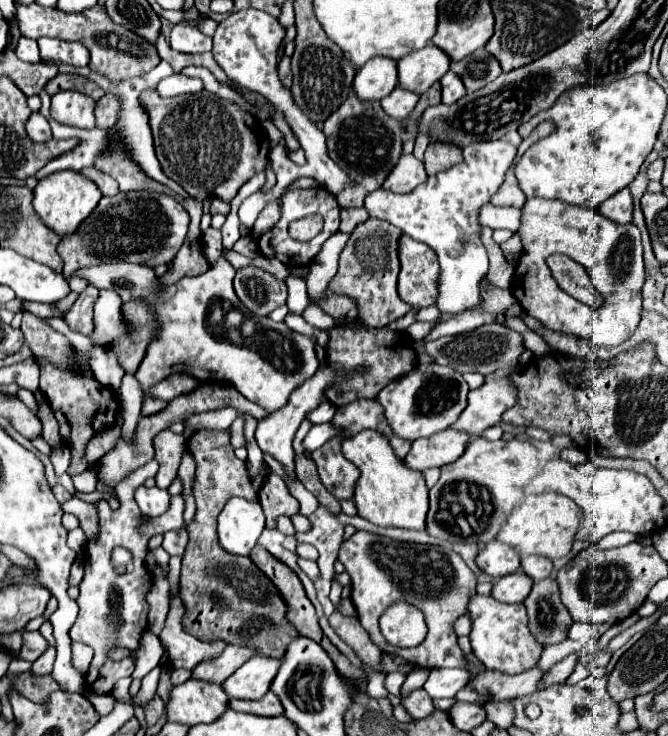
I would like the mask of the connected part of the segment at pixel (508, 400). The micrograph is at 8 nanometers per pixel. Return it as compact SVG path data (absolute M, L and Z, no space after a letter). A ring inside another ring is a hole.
M517 367L487 375L485 385L481 385L477 391L471 391L467 409L459 415L459 421L455 421L451 429L479 437L485 429L499 425L501 415L515 405L515 389L507 379L507 375L513 371L517 371Z

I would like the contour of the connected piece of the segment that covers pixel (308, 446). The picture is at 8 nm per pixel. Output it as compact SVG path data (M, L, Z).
M323 423L323 425L313 425L311 431L307 433L307 437L303 439L303 449L313 453L315 449L319 449L327 439L331 439L337 433L337 429L333 429L331 423Z

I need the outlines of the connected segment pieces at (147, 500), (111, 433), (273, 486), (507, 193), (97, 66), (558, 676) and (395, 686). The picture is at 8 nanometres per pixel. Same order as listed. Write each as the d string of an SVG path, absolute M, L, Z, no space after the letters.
M141 485L135 489L135 501L137 501L143 515L157 517L169 507L169 493L159 487Z
M115 425L98 433L88 442L84 458L90 465L99 461L100 458L109 452L121 435L121 427Z
M271 473L265 481L265 485L259 491L259 503L265 511L267 521L275 521L279 515L295 515L299 513L299 501L289 493L285 481Z
M513 167L507 171L505 175L505 181L503 185L497 189L497 193L491 197L491 203L493 205L499 205L499 207L521 207L525 203L525 195L523 191L519 189L519 183L513 175Z
M35 3L19 5L17 21L19 21L19 29L21 29L21 33L25 37L31 37L31 39L55 37L55 39L83 43L91 53L89 69L95 71L95 73L101 73L109 81L125 81L125 79L143 75L143 73L151 71L153 67L157 67L159 61L161 61L159 55L157 55L157 49L153 45L149 45L139 35L129 33L121 25L115 25L107 17L105 7L101 7L101 5L95 5L95 7L91 7L91 9L83 11L83 13L73 13L73 15L61 13L55 7L45 9L45 7L39 7Z
M571 653L571 655L567 655L565 659L561 659L559 663L555 663L555 665L545 673L545 679L541 681L541 685L539 685L537 691L547 689L547 687L551 687L551 685L555 685L555 683L563 683L563 681L571 675L575 663L577 663L577 653Z
M393 673L393 675L387 675L387 677L385 677L385 689L387 689L391 695L397 695L397 697L399 697L401 685L403 685L403 673Z

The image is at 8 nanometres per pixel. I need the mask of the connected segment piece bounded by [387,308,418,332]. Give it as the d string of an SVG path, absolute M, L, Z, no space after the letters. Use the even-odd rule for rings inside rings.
M413 308L413 311L410 311L407 315L404 317L398 319L397 321L394 321L390 323L387 327L390 327L390 329L398 332L404 332L406 329L413 323L416 322L415 315L417 313L418 309Z

